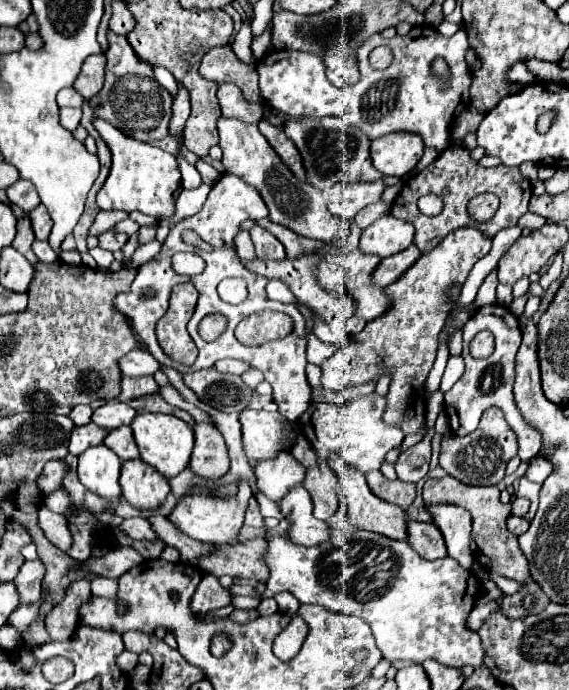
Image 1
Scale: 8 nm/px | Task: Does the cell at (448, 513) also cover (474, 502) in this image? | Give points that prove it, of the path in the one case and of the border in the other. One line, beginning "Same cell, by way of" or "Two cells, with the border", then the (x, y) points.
Two cells, with the border (426, 505), (456, 504), (469, 510), (472, 516), (470, 547), (473, 556), (476, 558), (477, 566)

